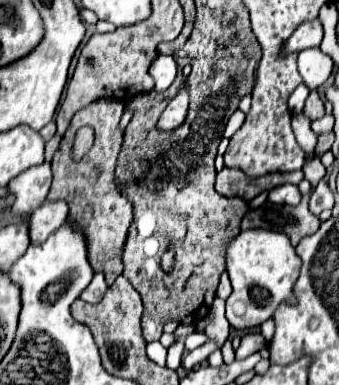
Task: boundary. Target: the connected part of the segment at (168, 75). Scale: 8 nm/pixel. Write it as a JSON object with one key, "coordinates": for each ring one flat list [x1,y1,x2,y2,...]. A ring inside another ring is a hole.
{"coordinates":[[159,54,153,62,151,62,151,68,149,68,149,74,153,76,155,80,155,92,165,92,173,80,175,80,175,74,177,74,177,66,175,66,175,60,173,56,163,56]]}

